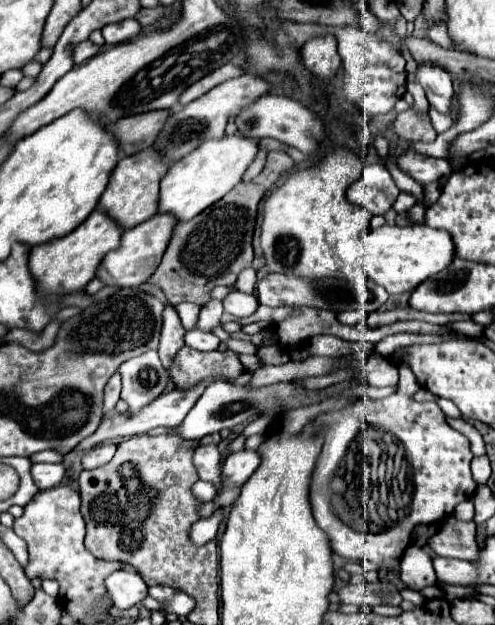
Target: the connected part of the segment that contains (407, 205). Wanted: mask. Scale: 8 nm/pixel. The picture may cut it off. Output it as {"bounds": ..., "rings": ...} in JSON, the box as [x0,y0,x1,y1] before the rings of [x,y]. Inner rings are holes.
{"bounds":[392,192,416,214],"rings":[[[400,192],[400,196],[396,198],[396,202],[394,202],[394,206],[392,206],[392,208],[394,208],[394,210],[400,214],[400,212],[406,212],[406,210],[410,210],[414,204],[416,204],[414,196]]]}

